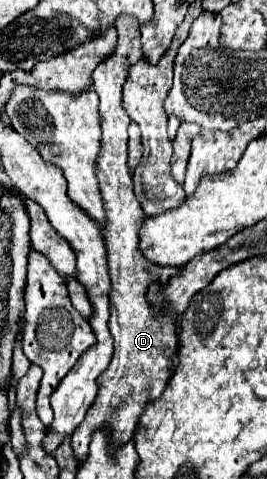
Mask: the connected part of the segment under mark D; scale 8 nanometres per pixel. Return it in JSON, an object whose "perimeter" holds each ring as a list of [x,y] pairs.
{"perimeter":[[[121,16],[115,22],[119,32],[119,44],[115,54],[101,62],[93,72],[93,88],[99,94],[99,112],[101,112],[101,126],[103,126],[103,150],[97,160],[97,178],[105,202],[107,212],[107,232],[105,232],[105,248],[107,248],[107,262],[109,262],[109,276],[113,282],[111,288],[111,336],[115,338],[115,354],[109,368],[99,376],[99,394],[85,414],[85,420],[75,428],[71,436],[71,448],[81,462],[85,458],[89,446],[89,432],[93,428],[101,428],[101,424],[113,424],[113,434],[117,444],[125,444],[125,440],[133,438],[139,416],[145,412],[147,404],[161,396],[171,376],[169,372],[169,356],[173,348],[177,348],[177,334],[175,334],[175,316],[163,316],[159,310],[153,316],[151,306],[145,300],[147,286],[153,280],[165,284],[175,268],[157,266],[149,262],[139,250],[139,228],[143,224],[143,210],[133,192],[133,180],[127,166],[127,126],[131,118],[123,110],[121,88],[125,84],[125,76],[129,76],[129,68],[141,60],[141,46],[139,46],[139,24],[137,20],[129,20],[129,16]]]}

